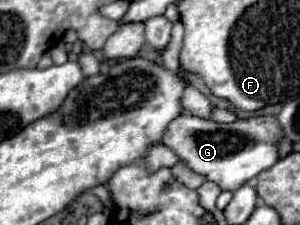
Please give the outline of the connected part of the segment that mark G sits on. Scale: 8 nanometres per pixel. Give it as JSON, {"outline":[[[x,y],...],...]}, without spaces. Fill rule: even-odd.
{"outline":[[[179,114],[167,126],[163,134],[163,144],[171,148],[189,170],[205,176],[205,180],[209,182],[215,182],[221,190],[233,192],[279,160],[273,146],[273,140],[277,136],[283,136],[283,132],[271,116],[239,120],[233,124],[219,124],[209,118]]]}

